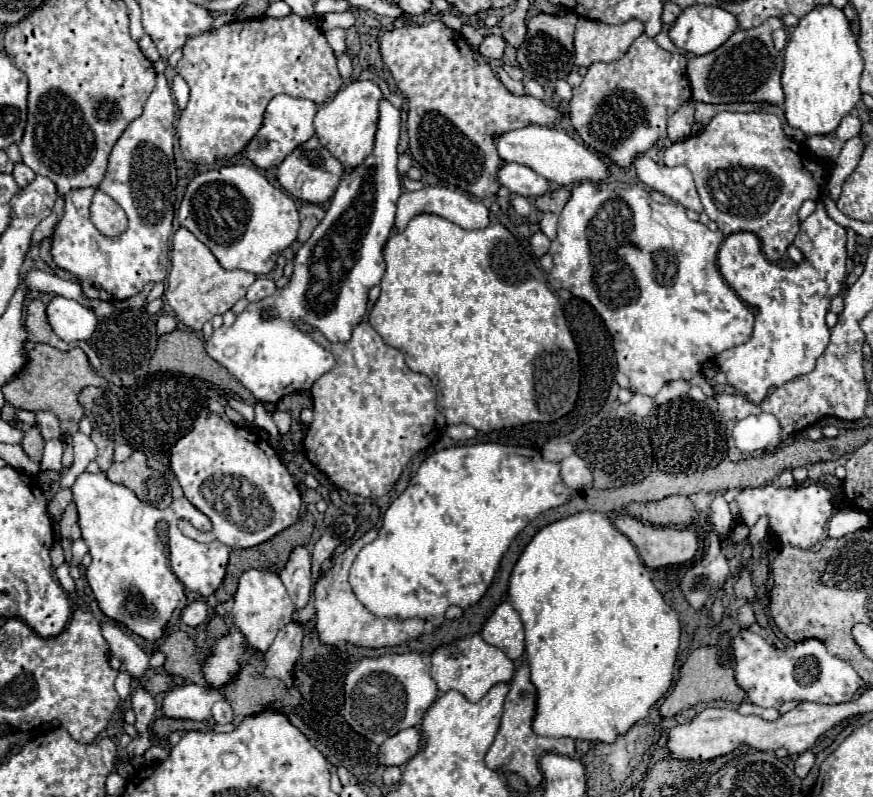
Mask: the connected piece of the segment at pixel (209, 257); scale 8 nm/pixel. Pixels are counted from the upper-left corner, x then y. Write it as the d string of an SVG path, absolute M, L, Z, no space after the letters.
M180 227L172 239L172 269L168 275L166 301L176 317L192 331L202 331L202 325L216 313L226 313L238 299L246 297L246 289L256 281L256 275L246 271L222 269L212 251L200 243L188 229Z

